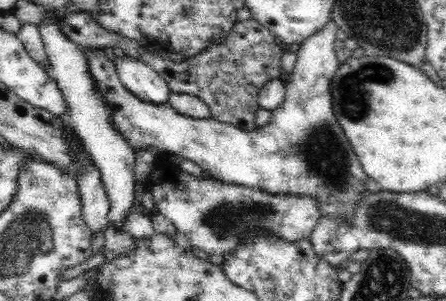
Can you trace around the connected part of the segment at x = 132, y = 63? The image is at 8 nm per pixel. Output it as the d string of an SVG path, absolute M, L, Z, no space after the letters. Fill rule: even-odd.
M117 57L113 61L115 72L128 92L138 100L162 104L169 100L171 90L165 80L146 63L130 58Z

